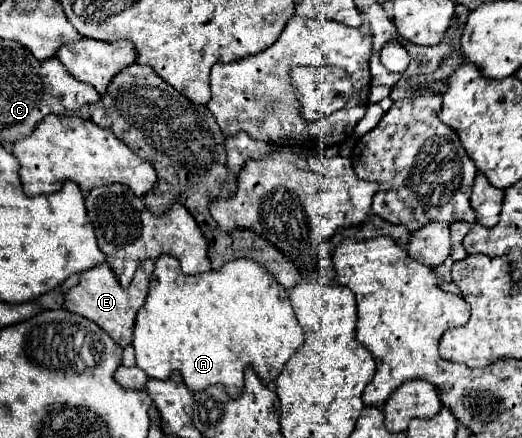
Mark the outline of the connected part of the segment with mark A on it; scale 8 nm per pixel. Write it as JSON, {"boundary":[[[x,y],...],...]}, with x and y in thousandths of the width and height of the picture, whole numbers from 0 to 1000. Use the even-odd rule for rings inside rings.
{"boundary":[[[307,584],[299,594],[299,612],[295,612],[295,626],[291,626],[291,644],[287,644],[287,667],[284,667],[284,680],[280,680],[280,694],[264,708],[264,726],[261,726],[261,744],[257,744],[257,799],[261,799],[261,836],[272,840],[287,863],[303,863],[303,868],[314,868],[314,863],[326,863],[326,854],[333,845],[341,845],[352,863],[352,877],[364,881],[368,895],[383,895],[398,881],[410,881],[410,877],[425,877],[437,895],[441,909],[452,909],[464,900],[464,858],[467,858],[467,845],[479,836],[494,863],[502,868],[502,877],[517,877],[529,868],[529,858],[540,849],[544,831],[552,826],[552,817],[582,785],[582,758],[563,721],[563,708],[556,699],[556,685],[552,685],[552,667],[544,658],[533,653],[533,644],[521,635],[521,626],[513,626],[513,616],[506,616],[506,607],[494,607],[490,598],[479,598],[475,589],[460,589],[460,594],[448,594],[448,598],[437,598],[421,621],[391,621],[391,626],[375,626],[375,630],[356,630],[349,626],[345,616],[345,598],[333,589],[333,584]]]}

